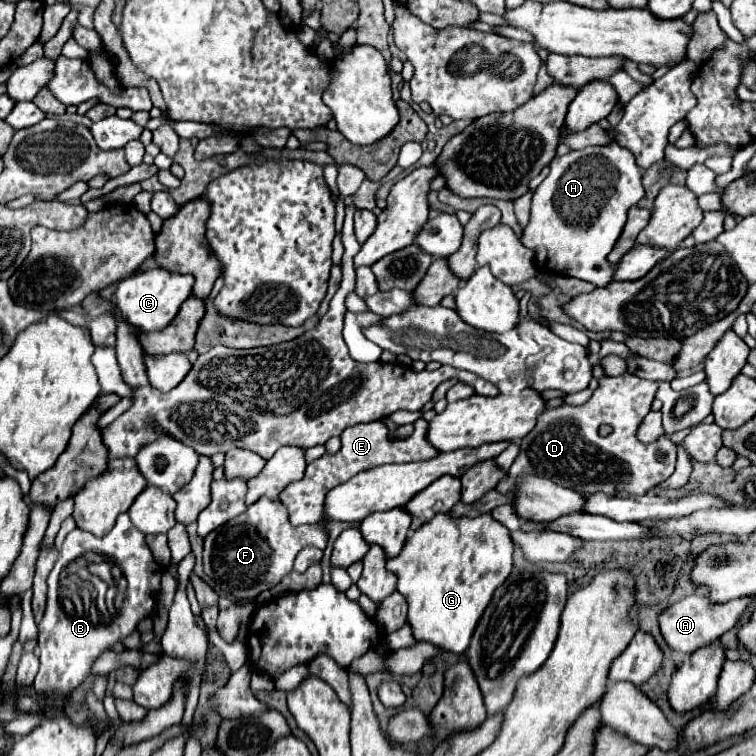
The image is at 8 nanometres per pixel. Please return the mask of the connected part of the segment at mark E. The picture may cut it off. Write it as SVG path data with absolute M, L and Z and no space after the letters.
M423 419L415 421L415 433L407 439L389 439L387 427L382 420L373 421L369 425L347 427L340 435L341 449L335 455L325 453L323 457L315 459L313 463L307 465L303 479L293 481L291 485L287 485L281 491L279 499L289 509L291 523L293 525L323 523L325 521L325 511L323 511L325 495L333 487L349 481L359 471L373 469L373 467L379 467L379 465L385 465L385 463L411 463L411 461L425 461L429 457L435 457L437 451L425 441L425 425L427 425L427 421L423 421Z

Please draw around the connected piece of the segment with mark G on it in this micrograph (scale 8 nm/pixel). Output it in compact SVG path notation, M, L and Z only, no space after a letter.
M489 513L475 519L469 517L451 519L449 515L435 515L429 523L421 525L407 539L399 557L387 561L387 569L397 577L397 591L405 597L409 605L407 623L413 631L415 641L425 641L441 651L463 655L483 615L483 609L489 605L493 597L493 591L511 573L511 555L513 555L513 541L509 537L509 531L501 523L493 521Z

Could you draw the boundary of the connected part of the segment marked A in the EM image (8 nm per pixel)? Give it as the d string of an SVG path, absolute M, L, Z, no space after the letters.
M695 593L691 597L685 597L673 605L669 605L663 613L659 613L659 631L671 651L679 653L693 653L699 647L715 643L725 631L735 627L739 617L743 615L745 607L751 603L749 597L745 601L729 601L725 605L709 605L701 593Z

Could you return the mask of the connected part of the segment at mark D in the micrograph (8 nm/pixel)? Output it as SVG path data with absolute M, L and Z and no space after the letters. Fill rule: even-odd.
M623 373L619 377L601 377L599 379L599 387L593 391L593 395L583 403L583 405L559 405L555 409L545 409L539 419L537 425L519 441L519 455L513 461L509 475L517 477L521 473L531 473L537 477L545 477L561 487L573 489L581 495L589 495L589 493L597 493L603 491L607 495L615 495L615 493L631 493L631 495L645 495L647 491L651 491L653 487L657 487L659 483L663 483L669 475L673 475L675 471L675 459L677 459L677 447L675 443L671 443L669 437L659 437L653 445L641 445L635 437L637 425L641 423L641 417L645 417L645 413L651 411L651 403L655 399L657 393L657 383L655 381L647 381L629 373ZM599 425L611 425L613 431L609 437L601 437L597 433Z

